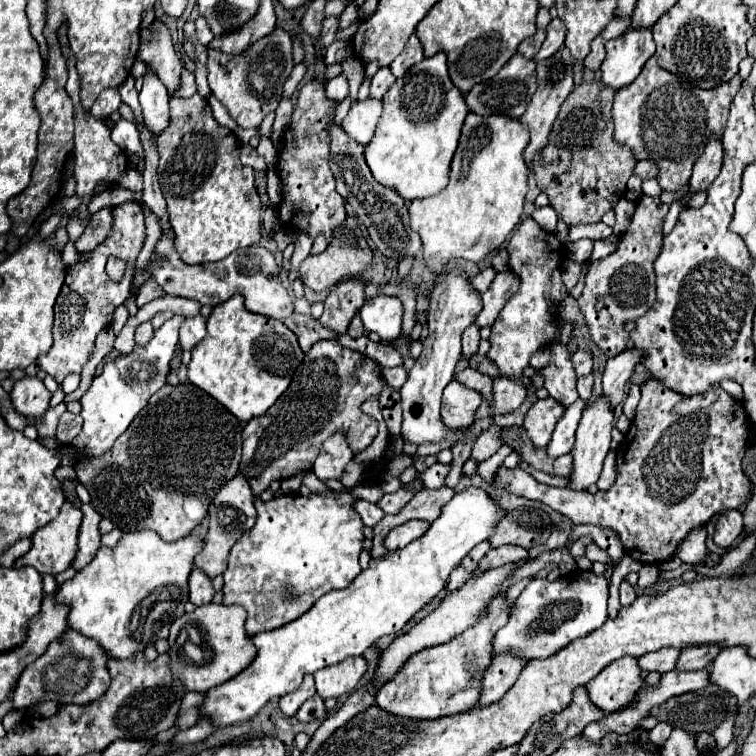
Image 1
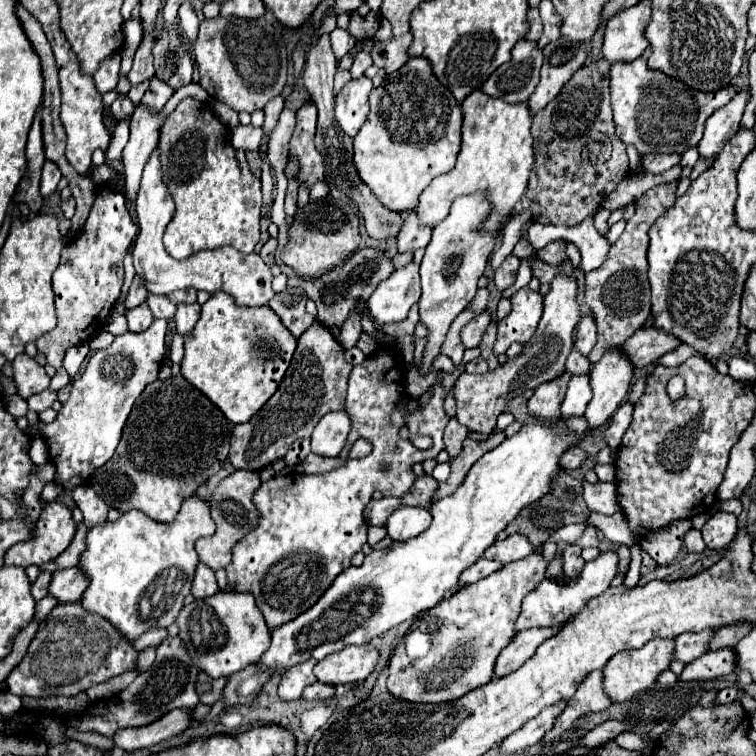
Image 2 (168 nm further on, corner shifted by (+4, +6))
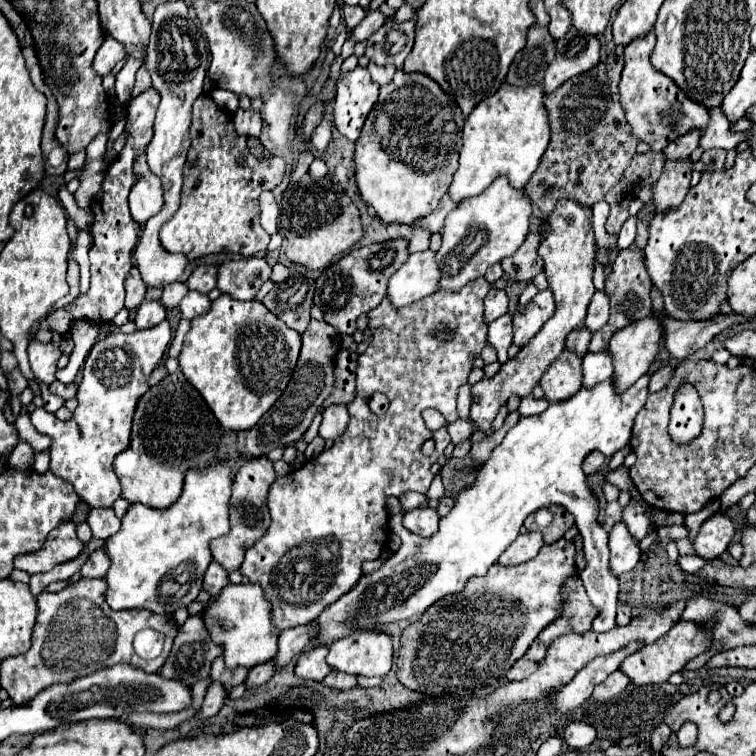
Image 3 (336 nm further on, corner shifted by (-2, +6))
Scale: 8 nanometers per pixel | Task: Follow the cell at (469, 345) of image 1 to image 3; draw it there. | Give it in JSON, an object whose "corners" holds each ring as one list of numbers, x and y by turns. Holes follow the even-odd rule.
{"corners":[[491,289,485,297,485,321,491,323,497,317,505,315,507,305,509,305,509,297,507,297,505,289]]}

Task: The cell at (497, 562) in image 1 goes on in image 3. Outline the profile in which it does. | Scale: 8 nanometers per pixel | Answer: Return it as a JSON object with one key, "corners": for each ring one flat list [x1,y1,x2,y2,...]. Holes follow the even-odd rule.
{"corners":[[523,533,519,535,499,557,499,563,503,565,519,565,529,559,533,559,539,549,543,547,543,535,541,533]]}

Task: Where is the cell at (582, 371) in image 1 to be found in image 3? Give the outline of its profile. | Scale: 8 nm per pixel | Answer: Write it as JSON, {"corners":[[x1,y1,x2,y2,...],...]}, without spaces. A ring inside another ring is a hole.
{"corners":[[595,291,589,307,587,307,587,319,585,327,591,331,597,331,603,327,603,323,609,319,609,299,603,291]]}

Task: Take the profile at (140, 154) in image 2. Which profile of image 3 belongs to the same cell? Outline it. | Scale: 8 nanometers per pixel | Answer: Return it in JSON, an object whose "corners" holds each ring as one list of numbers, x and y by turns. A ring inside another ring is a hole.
{"corners":[[139,155,135,161,135,173,139,181,131,189,129,195,129,209,131,217,137,225,145,225,153,215,157,215,163,209,163,187,159,177,155,177,145,161,145,155]]}

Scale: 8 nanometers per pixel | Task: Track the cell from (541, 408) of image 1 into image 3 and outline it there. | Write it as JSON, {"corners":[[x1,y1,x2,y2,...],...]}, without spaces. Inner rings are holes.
{"corners":[[563,351,543,373,541,387,545,391,545,399,555,403,567,397,573,397,583,385,583,359,577,353]]}

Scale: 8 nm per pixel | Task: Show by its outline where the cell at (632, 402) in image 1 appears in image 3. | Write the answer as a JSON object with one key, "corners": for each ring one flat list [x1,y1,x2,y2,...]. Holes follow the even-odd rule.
{"corners":[[663,367,663,369,659,369,659,371,655,371,653,375,651,375,651,381,649,381,649,391,651,393,657,393,657,391,661,391,667,383,669,383,669,379,673,377,673,367]]}

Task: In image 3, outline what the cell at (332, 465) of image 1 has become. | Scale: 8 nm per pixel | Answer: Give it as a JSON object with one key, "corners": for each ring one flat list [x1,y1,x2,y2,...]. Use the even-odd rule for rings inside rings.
{"corners":[[331,405,323,411,323,421,319,425,319,435,323,439,335,441,337,437,343,435,343,429,345,429,347,421,349,421,347,407,345,405]]}

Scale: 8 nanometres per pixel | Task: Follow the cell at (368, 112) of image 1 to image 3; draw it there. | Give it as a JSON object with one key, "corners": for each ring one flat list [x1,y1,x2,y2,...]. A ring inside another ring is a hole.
{"corners":[[355,67,353,71,341,73,337,79,337,93,335,93,335,109,333,109,333,125,335,129,349,141,357,141,361,127,369,115,369,111,373,109,375,101,379,97,379,85,375,85,375,81,371,81,371,75,365,67]]}

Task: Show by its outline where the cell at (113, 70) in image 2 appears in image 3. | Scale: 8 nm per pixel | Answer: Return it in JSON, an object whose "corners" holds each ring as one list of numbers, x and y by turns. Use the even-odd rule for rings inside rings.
{"corners":[[105,37,103,45,99,47,95,61,93,61,93,69,99,75,107,75,111,73,111,69,117,65,117,61,121,61,125,57,123,45,119,45,119,41,115,41,113,37]]}

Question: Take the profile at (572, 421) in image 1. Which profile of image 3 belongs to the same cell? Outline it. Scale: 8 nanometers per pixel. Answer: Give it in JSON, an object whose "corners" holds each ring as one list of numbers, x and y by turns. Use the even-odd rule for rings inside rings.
{"corners":[[603,349,599,353,587,353,587,357,583,357,583,385,593,385,599,383,607,377,613,375,613,359,609,349]]}

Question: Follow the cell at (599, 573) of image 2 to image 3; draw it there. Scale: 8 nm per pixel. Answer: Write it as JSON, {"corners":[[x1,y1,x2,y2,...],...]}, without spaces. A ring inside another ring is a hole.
{"corners":[[623,519,617,521,609,533,609,549,611,549,611,571,615,575,631,571,641,559,639,541,629,533,627,523]]}

